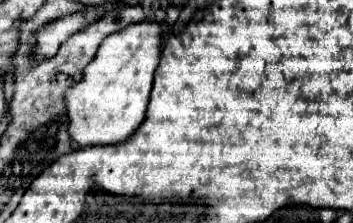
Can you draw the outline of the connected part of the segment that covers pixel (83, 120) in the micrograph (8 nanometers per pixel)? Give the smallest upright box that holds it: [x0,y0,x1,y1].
[64,19,168,145]

